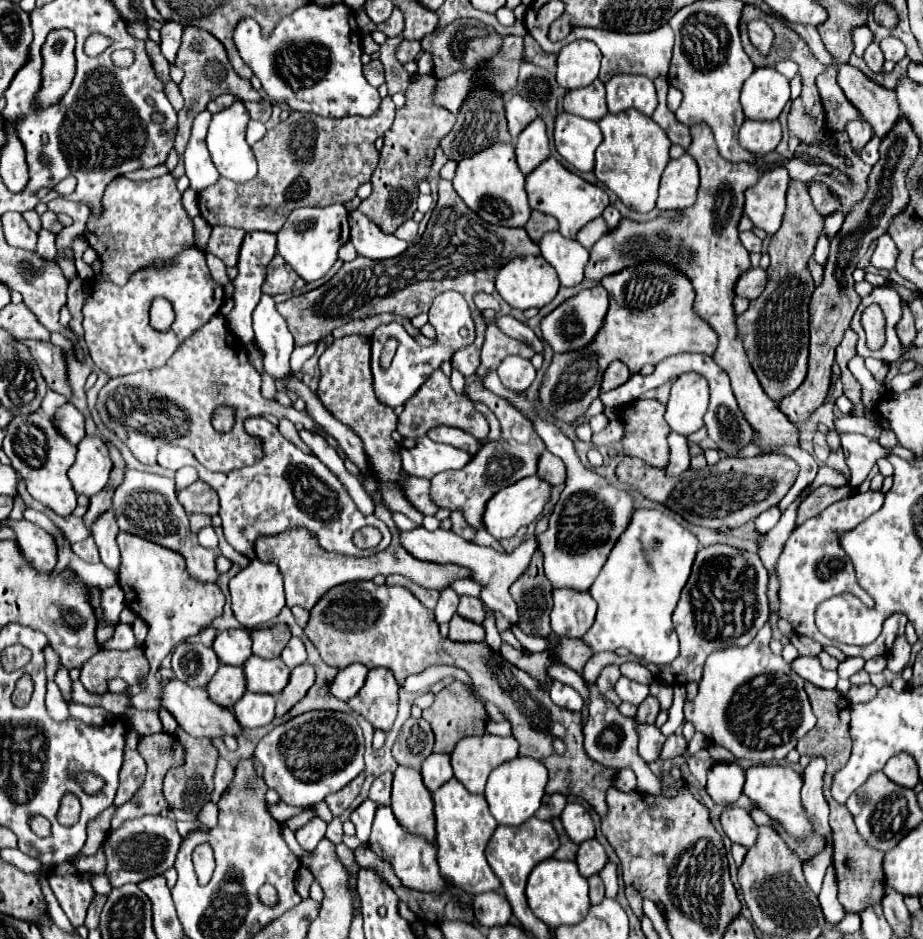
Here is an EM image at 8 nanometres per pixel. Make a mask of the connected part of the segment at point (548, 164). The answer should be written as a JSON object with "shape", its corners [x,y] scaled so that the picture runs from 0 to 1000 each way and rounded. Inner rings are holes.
{"shape":[[[593,168],[582,177],[569,194],[569,202],[573,209],[573,217],[577,224],[584,224],[588,228],[597,228],[606,236],[606,247],[612,253],[623,256],[623,249],[642,232],[651,230],[655,219],[660,217],[660,209],[649,198],[642,198],[627,190],[625,185],[619,185],[614,179],[610,179],[601,168]]]}

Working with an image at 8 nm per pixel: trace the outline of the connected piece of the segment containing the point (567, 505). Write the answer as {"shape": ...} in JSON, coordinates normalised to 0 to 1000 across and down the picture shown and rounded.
{"shape":[[[537,394],[531,395],[522,406],[525,413],[556,430],[577,452],[580,460],[590,471],[593,479],[612,492],[614,515],[608,524],[606,535],[601,537],[601,545],[597,547],[595,564],[586,569],[584,586],[590,592],[590,613],[595,616],[599,626],[612,624],[612,626],[621,626],[621,628],[638,628],[640,622],[645,620],[647,611],[651,609],[662,584],[666,581],[671,571],[677,567],[677,562],[688,545],[686,528],[677,520],[662,518],[647,503],[636,501],[629,494],[621,471],[606,458],[606,454],[586,445],[580,437],[580,430],[567,417],[547,413],[542,407]]]}

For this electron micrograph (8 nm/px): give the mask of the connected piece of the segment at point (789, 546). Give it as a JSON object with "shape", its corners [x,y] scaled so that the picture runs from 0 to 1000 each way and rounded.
{"shape":[[[944,522],[937,526],[926,524],[924,528],[900,537],[898,541],[894,541],[894,545],[870,556],[868,560],[863,560],[857,567],[857,571],[844,592],[844,599],[842,599],[842,611],[846,618],[846,628],[844,628],[846,652],[844,652],[844,656],[848,660],[857,662],[857,667],[863,675],[876,677],[876,679],[885,682],[887,686],[902,686],[883,667],[883,650],[892,639],[896,639],[905,633],[922,630],[937,645],[946,643],[944,635],[937,628],[933,628],[933,624],[928,620],[924,599],[918,599],[913,584],[909,584],[909,571],[913,567],[924,564],[928,558],[939,554],[944,547],[948,547],[957,539],[957,532],[959,532],[957,524],[944,524]]]}

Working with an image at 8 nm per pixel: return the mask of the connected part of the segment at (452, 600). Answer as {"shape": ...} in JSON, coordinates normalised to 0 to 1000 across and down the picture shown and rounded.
{"shape":[[[482,626],[478,630],[478,637],[469,650],[471,654],[471,662],[473,665],[480,665],[480,662],[486,662],[495,650],[495,643],[497,643],[497,635],[489,628],[489,626]]]}

